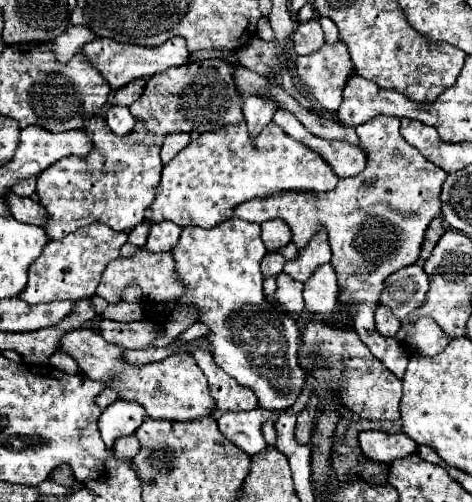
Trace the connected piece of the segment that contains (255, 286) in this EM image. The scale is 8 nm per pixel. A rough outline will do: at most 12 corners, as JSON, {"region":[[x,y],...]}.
{"region":[[259,223],[185,227],[185,293],[215,363],[263,409],[305,383],[299,325],[263,293]]}

